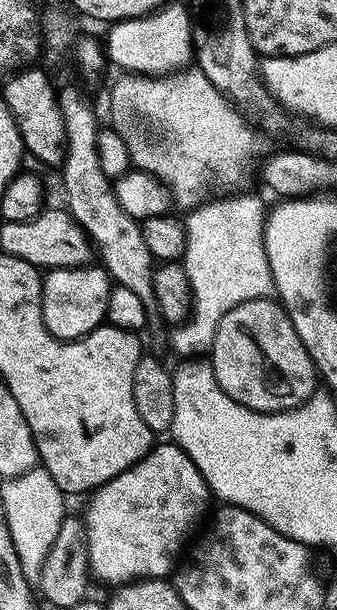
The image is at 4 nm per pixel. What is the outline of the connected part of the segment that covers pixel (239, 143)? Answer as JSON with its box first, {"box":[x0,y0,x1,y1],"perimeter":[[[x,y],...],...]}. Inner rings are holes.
{"box":[111,69,265,209],"perimeter":[[[181,69],[159,77],[133,73],[120,76],[121,79],[112,87],[111,122],[126,141],[126,149],[130,149],[132,167],[135,170],[145,171],[155,179],[162,180],[172,192],[172,201],[177,208],[195,209],[213,197],[224,197],[243,188],[240,186],[251,177],[256,158],[258,163],[265,154],[265,136],[221,91],[210,85],[210,81],[200,70]]]}

